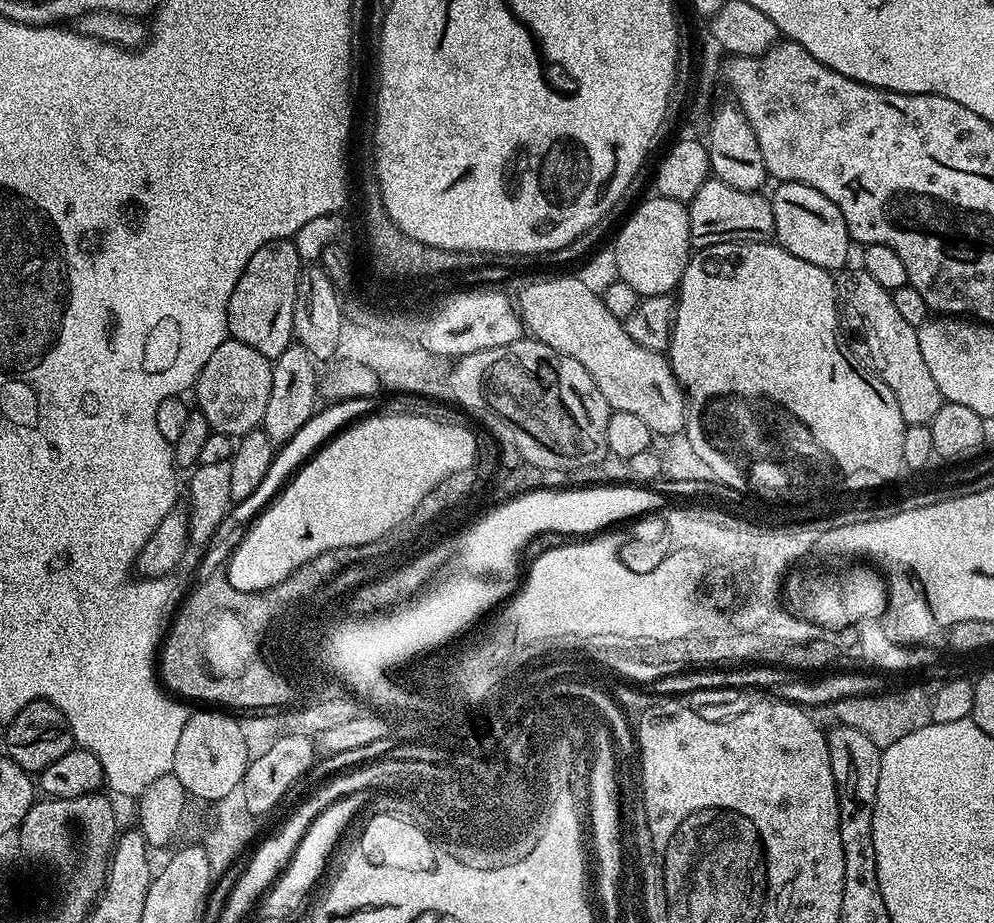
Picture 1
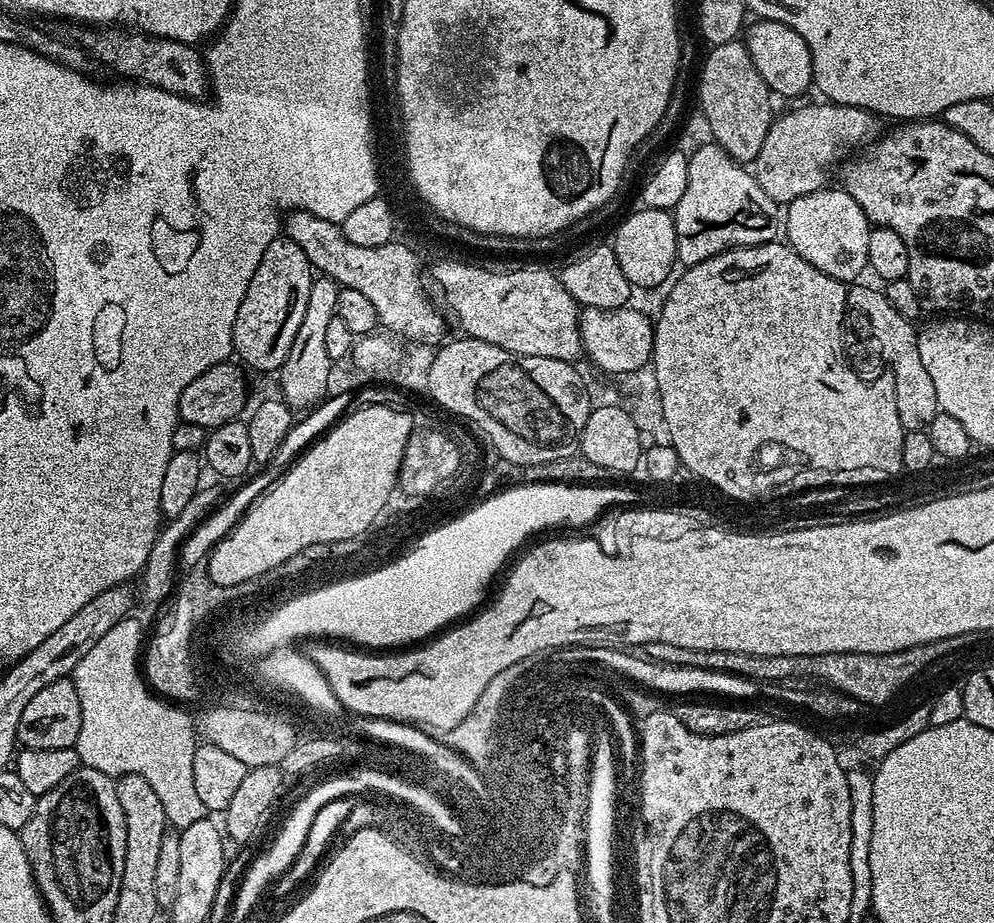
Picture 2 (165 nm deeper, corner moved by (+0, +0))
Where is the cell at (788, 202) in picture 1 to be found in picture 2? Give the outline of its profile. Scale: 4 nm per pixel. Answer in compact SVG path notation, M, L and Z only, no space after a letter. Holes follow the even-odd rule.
M825 186L791 200L782 216L782 232L785 237L788 235L788 247L810 262L810 266L835 280L852 282L863 277L860 275L868 268L866 249L873 225L869 224L862 206L843 187L832 187Z

